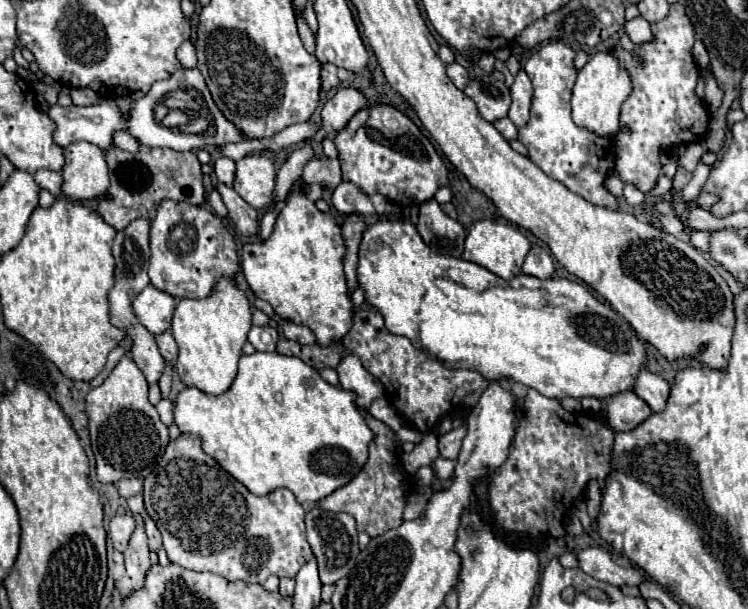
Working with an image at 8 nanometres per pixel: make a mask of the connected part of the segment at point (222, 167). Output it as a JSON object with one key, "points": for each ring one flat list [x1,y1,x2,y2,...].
{"points":[[219,157,215,163,213,163,213,169,215,169,215,175,221,183,225,185,233,185,233,177,235,177,235,161,229,159,229,157]]}

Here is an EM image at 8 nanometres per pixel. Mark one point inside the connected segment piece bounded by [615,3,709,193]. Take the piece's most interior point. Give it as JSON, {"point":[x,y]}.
{"point":[662,111]}

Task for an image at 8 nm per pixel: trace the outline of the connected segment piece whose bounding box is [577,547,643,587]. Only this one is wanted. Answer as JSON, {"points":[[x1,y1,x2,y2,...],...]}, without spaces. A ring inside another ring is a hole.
{"points":[[589,547,577,553,579,569,599,581,607,581,611,585,639,585,643,581,643,571,637,567,619,567,617,563,611,561,611,557,599,549,599,547]]}

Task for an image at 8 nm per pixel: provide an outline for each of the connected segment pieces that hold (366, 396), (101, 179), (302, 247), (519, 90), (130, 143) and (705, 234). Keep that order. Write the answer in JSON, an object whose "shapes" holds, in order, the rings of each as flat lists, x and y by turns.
{"shapes":[[[345,355,337,365,337,373,339,385,347,391,355,391,357,397,361,397,357,405,363,409,367,409,373,399,383,395,383,385,361,365,357,355]],[[75,141,65,149,61,175,61,193,71,201,95,199,109,187,105,153,87,141]],[[291,191,267,241,243,245,241,267,251,291,291,323,309,327,319,345,341,341,353,323,353,301,343,273,343,235,331,213,323,213,303,191]],[[519,69,519,73,515,75,515,81,511,85,511,109,509,109,509,119,517,127,521,127,529,121,531,99,533,99,531,79,523,69]],[[119,131,119,133,115,133,115,145,119,147,119,149,125,149,125,151,131,151,131,153,135,153,135,151,139,151,139,143,131,137,131,135,127,135,125,131]],[[687,229,689,237,691,237,691,243,701,249,701,251,707,251,709,249,709,231,693,231,693,229]]]}

